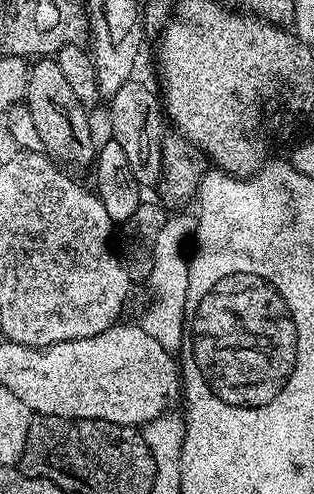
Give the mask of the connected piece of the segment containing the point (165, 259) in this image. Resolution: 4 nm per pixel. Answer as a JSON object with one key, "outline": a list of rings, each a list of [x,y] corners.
{"outline":[[[166,219],[163,230],[153,243],[153,269],[148,283],[157,287],[157,305],[139,320],[141,328],[155,338],[169,352],[176,353],[181,346],[185,325],[185,303],[187,302],[187,282],[189,281],[189,260],[185,248],[185,235],[191,228],[181,220]]]}

